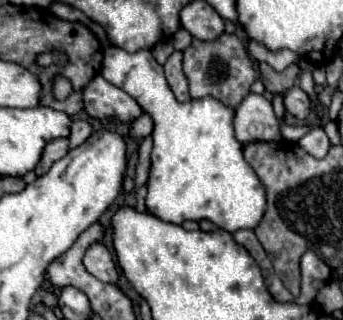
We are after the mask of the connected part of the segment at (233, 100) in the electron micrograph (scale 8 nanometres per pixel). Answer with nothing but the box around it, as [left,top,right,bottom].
[184,34,258,108]

